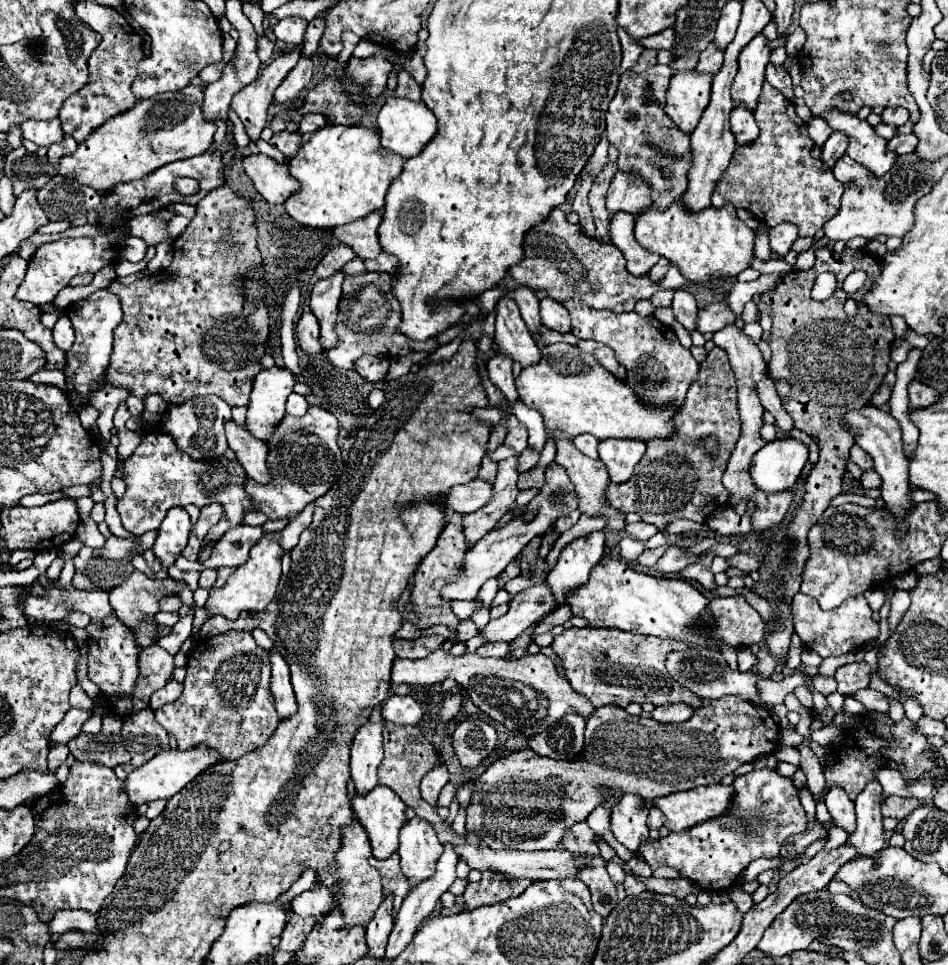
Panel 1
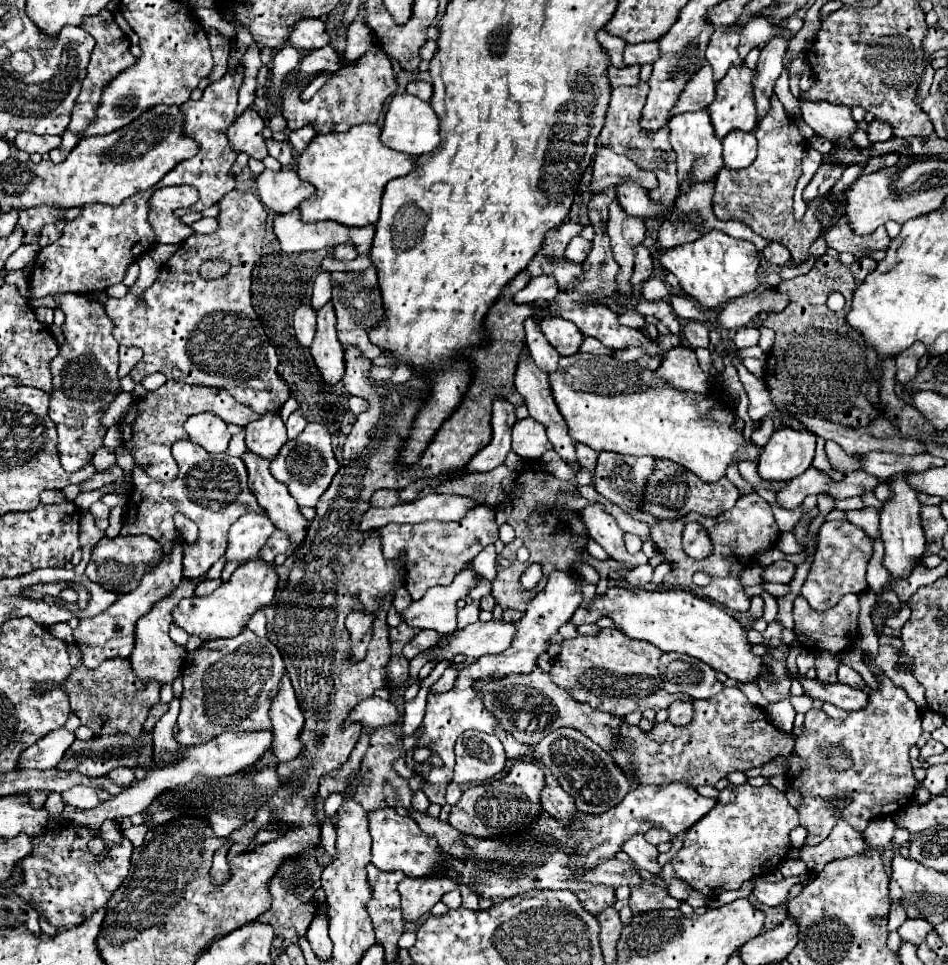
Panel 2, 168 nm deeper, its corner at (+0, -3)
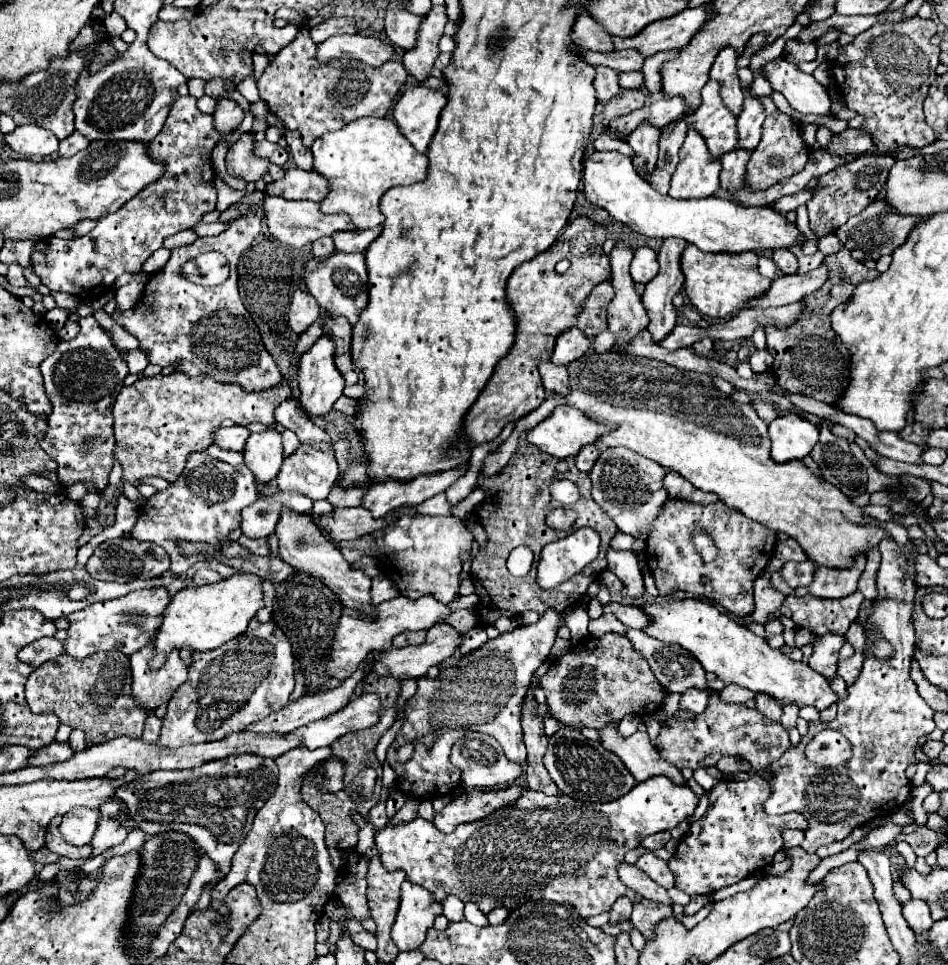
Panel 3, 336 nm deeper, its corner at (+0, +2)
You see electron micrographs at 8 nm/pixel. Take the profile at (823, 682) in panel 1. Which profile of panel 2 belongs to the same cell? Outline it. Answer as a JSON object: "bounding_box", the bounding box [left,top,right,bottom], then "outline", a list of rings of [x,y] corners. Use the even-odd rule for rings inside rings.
{"bounding_box":[817,654,841,684],"outline":[[[817,654],[817,682],[819,684],[835,684],[837,682],[837,666],[841,664],[837,654]]]}

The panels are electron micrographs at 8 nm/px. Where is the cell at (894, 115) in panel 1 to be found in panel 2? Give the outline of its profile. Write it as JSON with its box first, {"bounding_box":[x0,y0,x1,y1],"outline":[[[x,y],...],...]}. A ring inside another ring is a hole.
{"bounding_box":[867,120,893,142],"outline":[[[873,120],[867,128],[867,134],[869,134],[869,140],[871,142],[887,142],[889,138],[893,138],[893,126],[889,122],[879,122],[879,120]]]}

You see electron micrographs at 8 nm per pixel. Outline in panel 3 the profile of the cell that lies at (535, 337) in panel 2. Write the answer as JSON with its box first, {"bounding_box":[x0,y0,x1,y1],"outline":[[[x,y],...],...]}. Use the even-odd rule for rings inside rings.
{"bounding_box":[539,361,569,395],"outline":[[[551,361],[539,365],[539,375],[547,393],[569,395],[569,375],[565,367],[557,367]]]}

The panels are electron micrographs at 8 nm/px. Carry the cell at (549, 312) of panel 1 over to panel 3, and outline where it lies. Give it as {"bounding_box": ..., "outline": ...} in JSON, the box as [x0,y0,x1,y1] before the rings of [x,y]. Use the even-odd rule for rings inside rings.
{"bounding_box":[551,327,589,367],"outline":[[[577,327],[569,329],[561,337],[557,337],[557,345],[555,345],[551,361],[555,365],[567,367],[571,361],[583,357],[587,353],[587,349],[589,349],[589,339]]]}

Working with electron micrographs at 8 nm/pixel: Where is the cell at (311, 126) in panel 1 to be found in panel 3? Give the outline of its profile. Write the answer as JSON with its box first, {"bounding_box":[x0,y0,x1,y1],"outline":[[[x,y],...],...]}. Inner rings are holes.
{"bounding_box":[285,131,313,171],"outline":[[[287,131],[285,133],[285,141],[289,145],[289,153],[295,161],[297,167],[303,167],[303,171],[311,171],[313,169],[313,157],[311,153],[301,145],[301,137],[297,137],[297,133],[293,131]]]}

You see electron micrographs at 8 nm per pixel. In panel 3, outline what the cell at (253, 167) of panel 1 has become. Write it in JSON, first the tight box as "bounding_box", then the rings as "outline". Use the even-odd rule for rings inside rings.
{"bounding_box":[267,169,329,201],"outline":[[[287,169],[285,177],[281,181],[275,181],[267,185],[269,193],[285,199],[307,199],[307,201],[323,201],[329,193],[329,181],[321,177],[315,171],[303,171],[303,169]]]}

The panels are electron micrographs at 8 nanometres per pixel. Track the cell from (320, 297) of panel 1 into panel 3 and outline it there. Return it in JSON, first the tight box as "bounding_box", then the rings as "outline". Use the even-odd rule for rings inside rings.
{"bounding_box":[299,335,345,417],"outline":[[[321,335],[319,341],[301,357],[301,367],[299,367],[299,407],[303,409],[305,415],[309,417],[319,417],[327,415],[333,407],[333,403],[343,395],[345,379],[333,365],[333,341],[327,335]]]}

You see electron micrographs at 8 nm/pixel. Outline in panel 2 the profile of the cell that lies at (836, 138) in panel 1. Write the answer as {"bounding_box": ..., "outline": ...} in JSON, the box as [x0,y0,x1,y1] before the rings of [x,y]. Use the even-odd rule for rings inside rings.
{"bounding_box":[803,154,845,202],"outline":[[[831,154],[825,156],[823,162],[821,162],[821,166],[819,166],[819,170],[817,170],[815,176],[811,178],[809,186],[805,188],[803,198],[809,202],[809,200],[813,200],[815,196],[825,196],[825,194],[829,194],[829,190],[833,188],[833,184],[841,178],[843,170],[845,170],[843,164],[835,162]]]}

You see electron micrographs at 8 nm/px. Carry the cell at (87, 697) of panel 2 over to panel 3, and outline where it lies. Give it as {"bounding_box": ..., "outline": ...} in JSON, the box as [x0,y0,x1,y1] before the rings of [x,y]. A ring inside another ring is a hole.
{"bounding_box":[25,651,147,747],"outline":[[[117,651],[93,653],[83,661],[59,655],[37,667],[25,685],[25,697],[33,713],[55,713],[61,725],[81,729],[87,747],[101,745],[117,737],[139,739],[147,713],[137,709],[131,695],[129,657]]]}

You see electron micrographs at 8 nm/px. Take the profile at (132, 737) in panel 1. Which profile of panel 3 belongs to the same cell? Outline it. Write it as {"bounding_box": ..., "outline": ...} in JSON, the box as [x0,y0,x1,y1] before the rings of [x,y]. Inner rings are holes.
{"bounding_box":[29,743,73,765],"outline":[[[51,743],[45,749],[37,749],[31,753],[33,757],[29,757],[29,765],[51,765],[51,763],[59,763],[59,761],[67,761],[69,757],[73,757],[73,751],[69,749],[69,743]]]}

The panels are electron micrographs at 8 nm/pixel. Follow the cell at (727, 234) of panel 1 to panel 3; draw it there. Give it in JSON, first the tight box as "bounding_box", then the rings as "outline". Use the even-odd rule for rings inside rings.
{"bounding_box":[681,245,771,317],"outline":[[[687,245],[681,257],[681,269],[685,273],[685,291],[691,305],[705,317],[729,317],[745,309],[749,301],[765,295],[771,287],[771,279],[757,271],[757,255],[741,253],[741,257],[725,257],[725,253],[701,253],[695,245]]]}

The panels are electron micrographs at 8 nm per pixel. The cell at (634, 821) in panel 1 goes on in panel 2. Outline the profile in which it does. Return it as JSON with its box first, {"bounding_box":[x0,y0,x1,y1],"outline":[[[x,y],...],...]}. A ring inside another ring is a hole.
{"bounding_box":[623,834,661,874],"outline":[[[635,834],[633,838],[629,838],[623,846],[623,852],[629,854],[629,858],[643,870],[651,872],[651,874],[659,874],[661,872],[661,866],[657,864],[657,846],[649,844],[643,834]]]}

